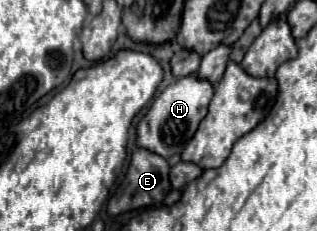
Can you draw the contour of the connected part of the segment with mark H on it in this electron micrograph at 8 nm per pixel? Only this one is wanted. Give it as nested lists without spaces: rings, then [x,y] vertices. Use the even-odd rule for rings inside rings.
[[[195,75],[173,81],[149,107],[149,111],[137,123],[137,145],[161,155],[165,159],[181,153],[195,135],[201,119],[207,115],[207,105],[213,95],[213,85],[199,81]]]

